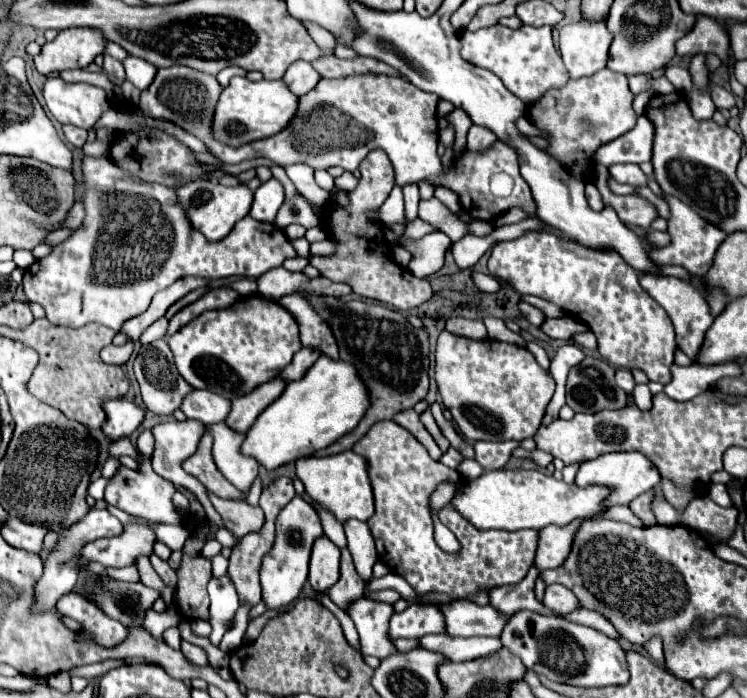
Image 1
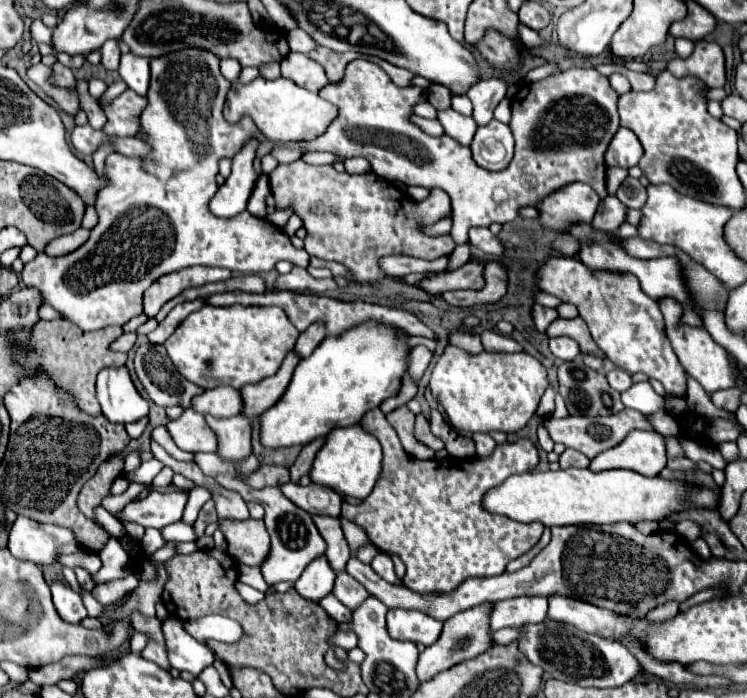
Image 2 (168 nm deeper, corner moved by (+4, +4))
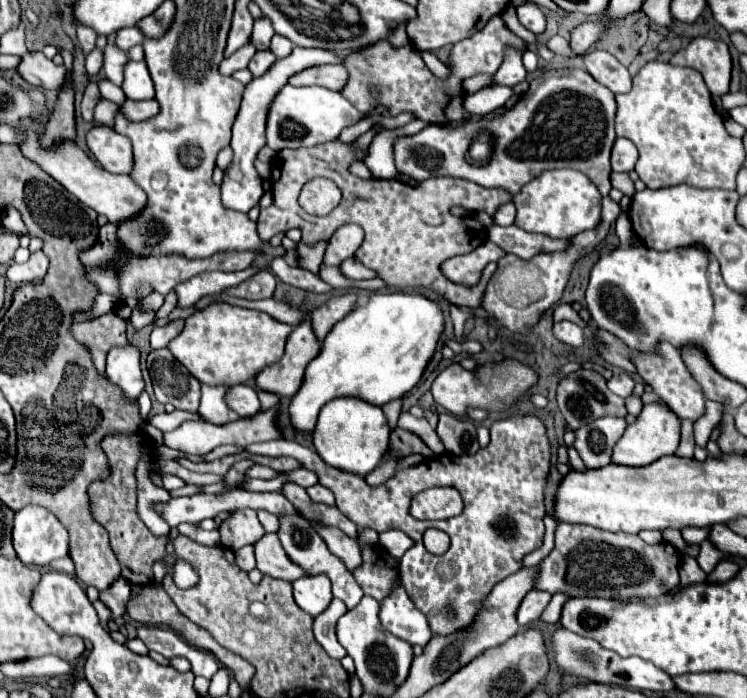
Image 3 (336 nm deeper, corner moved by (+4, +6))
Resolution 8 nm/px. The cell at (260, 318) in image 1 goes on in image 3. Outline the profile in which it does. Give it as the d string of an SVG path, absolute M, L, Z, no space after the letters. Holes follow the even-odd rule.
M209 304L185 320L183 332L169 342L169 350L201 384L235 386L255 378L263 368L275 364L283 356L285 340L291 330L293 326L259 310L231 304Z

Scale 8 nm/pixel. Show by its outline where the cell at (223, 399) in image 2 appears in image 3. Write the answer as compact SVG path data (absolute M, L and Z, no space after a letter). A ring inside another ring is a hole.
M239 384L239 386L229 388L225 402L227 402L227 406L231 406L231 410L235 410L241 418L259 412L257 390L251 388L251 386L245 386L245 384Z

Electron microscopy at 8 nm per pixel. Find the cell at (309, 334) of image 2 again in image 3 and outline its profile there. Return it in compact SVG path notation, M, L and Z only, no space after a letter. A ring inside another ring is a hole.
M345 294L345 296L337 296L337 298L331 298L329 302L325 302L323 306L315 308L309 316L311 320L311 326L313 326L313 332L317 336L319 342L325 340L327 332L341 320L349 314L349 310L355 308L355 300L357 296L355 294Z

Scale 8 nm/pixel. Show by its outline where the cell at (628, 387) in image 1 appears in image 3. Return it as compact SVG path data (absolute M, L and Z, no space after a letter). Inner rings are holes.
M613 374L613 378L607 382L607 386L621 398L627 398L633 394L633 386L635 386L635 380L629 376L629 374Z

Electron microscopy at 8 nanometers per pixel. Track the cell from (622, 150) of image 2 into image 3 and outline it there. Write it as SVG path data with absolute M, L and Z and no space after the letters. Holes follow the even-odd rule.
M617 138L611 152L611 168L613 172L631 172L637 162L635 144L627 138Z

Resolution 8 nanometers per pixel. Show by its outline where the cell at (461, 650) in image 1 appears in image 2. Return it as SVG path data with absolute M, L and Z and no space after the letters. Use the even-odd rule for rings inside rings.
M521 626L519 628L503 628L503 630L497 630L497 632L493 632L495 644L509 644L509 642L517 640L521 636L521 632L523 632Z

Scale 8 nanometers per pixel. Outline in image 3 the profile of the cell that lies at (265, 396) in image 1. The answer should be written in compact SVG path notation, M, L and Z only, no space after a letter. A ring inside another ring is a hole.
M309 320L295 326L295 330L287 338L283 358L257 374L257 390L279 394L279 398L291 398L301 386L305 366L319 354L319 348L321 346L311 330Z

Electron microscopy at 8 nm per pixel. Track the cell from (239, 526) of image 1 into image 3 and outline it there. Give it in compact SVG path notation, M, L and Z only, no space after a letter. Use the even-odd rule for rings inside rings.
M265 534L259 538L259 542L253 544L255 548L255 558L257 558L257 568L271 576L271 578L281 578L281 580L297 580L303 578L303 570L299 566L293 566L293 562L287 558L277 534Z

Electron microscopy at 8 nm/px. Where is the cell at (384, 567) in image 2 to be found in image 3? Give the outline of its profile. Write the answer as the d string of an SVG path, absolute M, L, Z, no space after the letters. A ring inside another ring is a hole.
M399 578L395 580L395 590L391 590L391 594L383 598L383 602L379 604L381 604L379 620L389 634L413 646L415 644L425 646L433 638L431 628L427 626L427 618L417 606L413 606L411 598L407 598L407 592L403 590Z

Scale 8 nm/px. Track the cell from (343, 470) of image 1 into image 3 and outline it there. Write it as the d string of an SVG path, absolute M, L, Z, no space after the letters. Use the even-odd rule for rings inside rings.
M335 398L331 402L327 402L319 414L319 420L317 420L317 428L313 430L313 444L315 444L315 450L317 454L321 456L321 460L341 472L347 472L347 474L355 474L355 476L361 476L365 478L369 472L373 472L383 456L387 454L389 450L389 426L387 426L387 418L385 414L381 412L379 406L373 406L373 404L367 404L359 398Z

